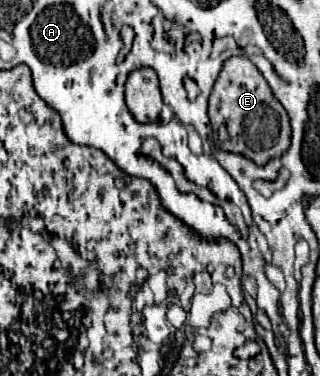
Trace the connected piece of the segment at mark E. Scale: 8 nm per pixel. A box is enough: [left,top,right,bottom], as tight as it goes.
[208,56,290,164]

